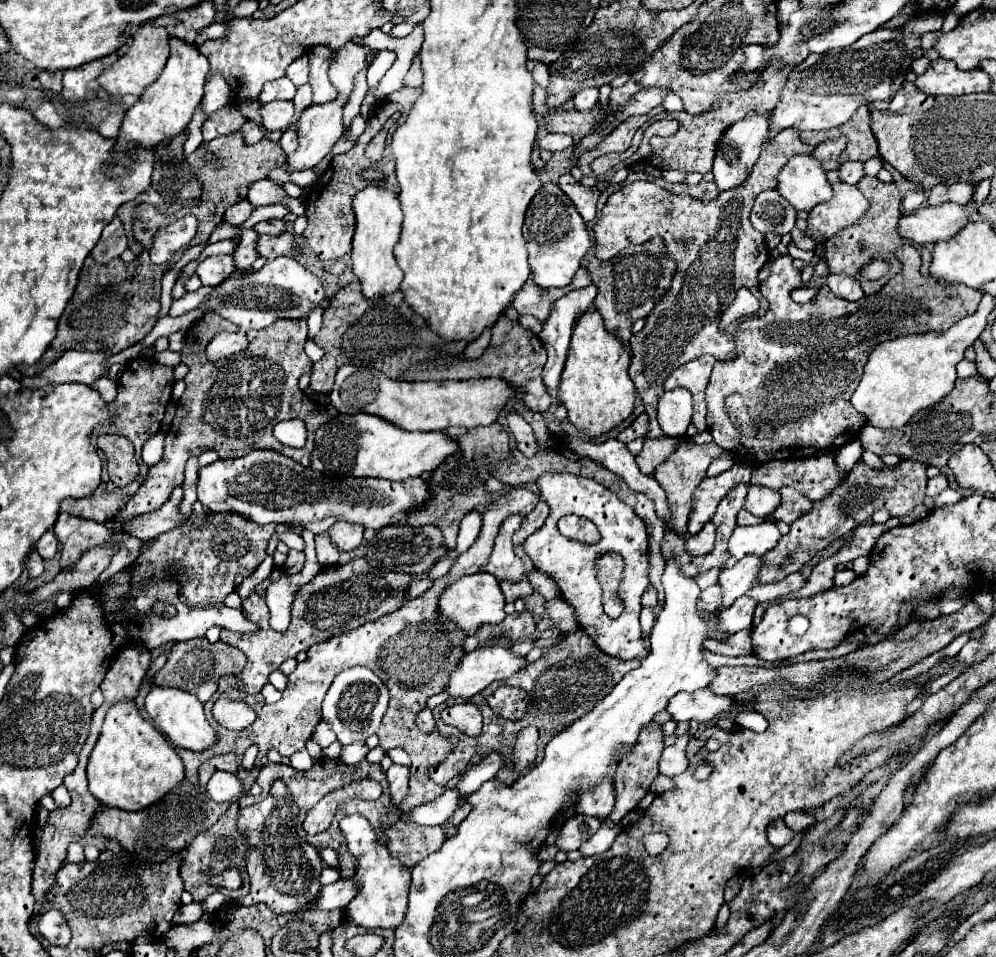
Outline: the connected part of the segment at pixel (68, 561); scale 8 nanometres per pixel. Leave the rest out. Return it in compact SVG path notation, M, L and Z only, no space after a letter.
M59 514L53 534L61 544L61 568L73 568L73 564L91 548L109 544L111 532L105 524L93 520L81 520L71 514Z

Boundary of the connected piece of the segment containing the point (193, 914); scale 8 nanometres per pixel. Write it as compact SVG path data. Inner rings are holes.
M191 902L191 904L187 904L187 906L181 906L181 908L175 912L173 922L175 922L175 924L191 924L191 922L199 920L201 914L203 914L201 904L199 904L199 902Z

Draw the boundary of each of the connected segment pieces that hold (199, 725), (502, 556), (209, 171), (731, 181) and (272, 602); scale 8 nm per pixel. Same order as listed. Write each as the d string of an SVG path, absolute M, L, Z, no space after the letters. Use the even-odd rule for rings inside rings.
M151 686L147 698L145 698L145 708L151 716L151 720L155 722L157 728L163 730L163 734L181 748L187 750L205 750L215 742L215 730L213 726L207 722L205 712L203 712L203 704L197 700L197 696L179 690L175 686Z
M509 516L509 520L501 524L499 534L495 538L495 548L489 556L487 566L483 568L485 572L493 574L499 582L521 582L525 574L523 560L515 556L511 542L511 536L519 526L521 526L521 516Z
M235 132L235 134L229 134L229 136L219 136L211 142L203 142L187 158L187 162L193 166L199 182L203 184L203 194L199 198L199 204L191 208L191 214L199 220L199 228L197 228L197 244L199 244L199 242L209 240L209 234L213 232L213 226L217 226L217 218L219 218L219 222L223 222L223 214L229 206L247 198L247 190L253 182L265 178L267 170L285 164L285 152L283 152L279 142L271 142L267 138L249 146L241 138L241 134ZM209 152L213 154L213 158L217 158L221 162L221 168L211 168L207 164Z
M769 114L747 116L747 120L739 120L737 124L733 124L733 128L729 128L729 132L725 132L725 136L721 138L721 144L719 144L717 156L715 156L715 164L713 164L713 176L715 176L713 182L717 184L717 188L721 192L729 190L729 188L737 188L749 178L749 172L759 158L761 146L767 140L767 130L769 130L767 122L769 122Z
M304 529L301 533L303 540L305 540L305 566L299 574L293 576L283 576L281 580L270 583L266 590L266 604L270 609L269 626L277 632L287 632L289 622L291 622L291 606L295 600L297 590L301 590L305 584L309 584L309 580L313 580L319 572L321 566L315 558L315 540L313 540L313 533Z

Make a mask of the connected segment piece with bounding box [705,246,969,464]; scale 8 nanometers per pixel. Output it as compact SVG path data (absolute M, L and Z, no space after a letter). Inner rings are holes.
M901 246L895 256L903 268L881 292L863 296L859 302L847 302L833 296L827 286L821 286L817 302L807 304L797 304L791 298L791 291L802 282L791 264L791 256L771 260L771 274L759 284L763 298L769 302L767 314L739 324L735 332L737 356L733 360L715 362L707 386L707 426L717 446L729 448L739 462L761 464L773 458L807 458L817 452L839 450L859 436L867 420L863 414L857 414L849 398L863 376L863 366L871 350L879 342L901 334L945 330L969 314L965 308L969 288L961 284L943 286L931 276L921 276L921 256L913 246ZM731 392L739 392L747 400L751 422L757 420L761 424L763 404L769 428L761 428L759 434L765 434L767 440L745 440L737 432L723 406L723 400ZM789 420L809 420L809 428L785 436L785 428L777 428L777 424L789 424Z

